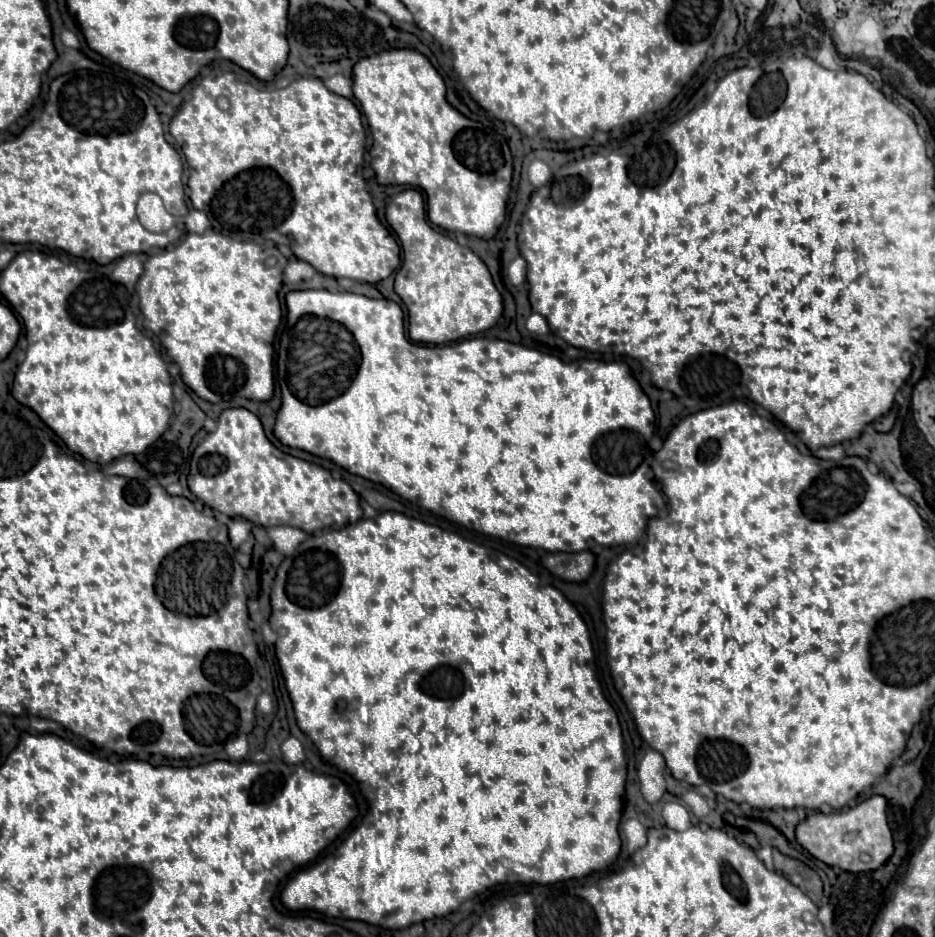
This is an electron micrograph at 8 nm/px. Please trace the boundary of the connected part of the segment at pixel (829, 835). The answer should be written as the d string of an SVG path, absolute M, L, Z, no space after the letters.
M871 796L845 812L811 814L797 826L797 842L815 858L847 872L869 872L893 854L893 834L887 824L887 798Z

